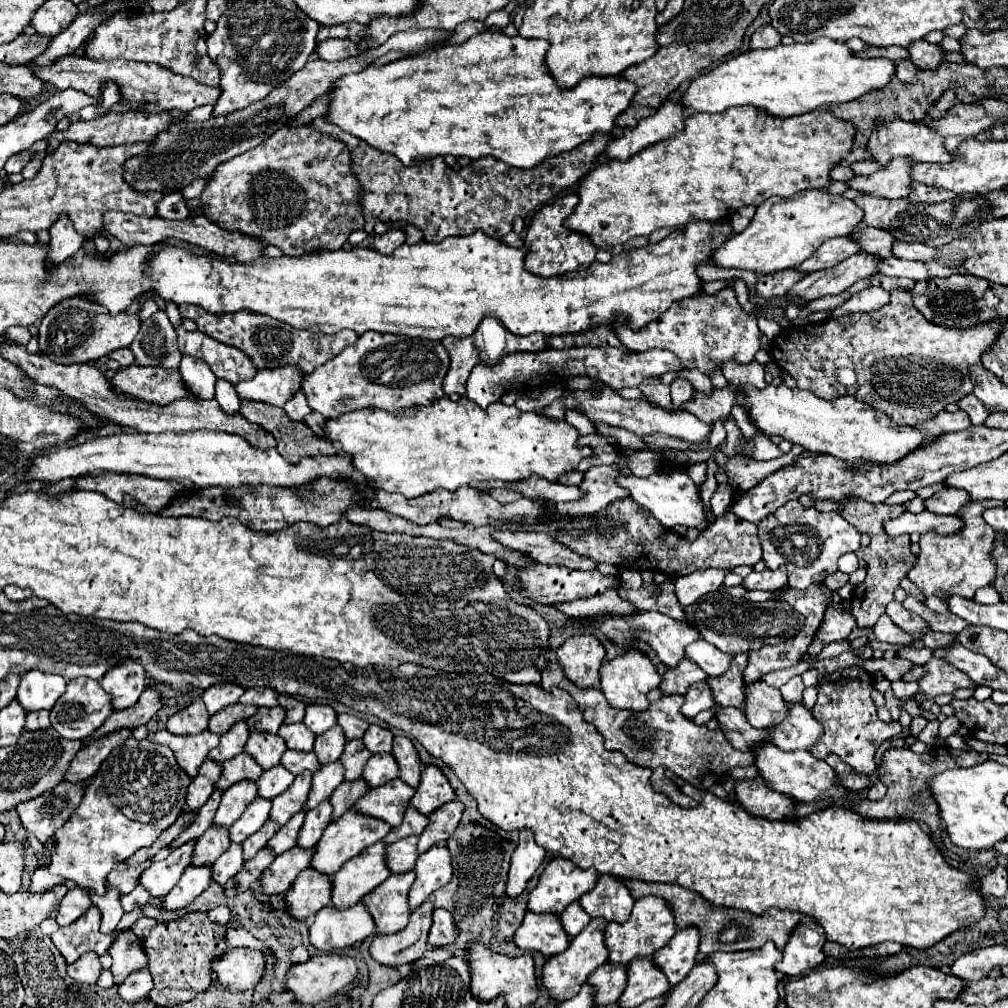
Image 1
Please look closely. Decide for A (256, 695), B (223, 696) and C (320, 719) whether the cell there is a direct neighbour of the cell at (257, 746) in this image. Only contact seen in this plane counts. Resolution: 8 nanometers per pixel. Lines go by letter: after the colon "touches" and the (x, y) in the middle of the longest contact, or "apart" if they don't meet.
A: apart
B: apart
C: apart

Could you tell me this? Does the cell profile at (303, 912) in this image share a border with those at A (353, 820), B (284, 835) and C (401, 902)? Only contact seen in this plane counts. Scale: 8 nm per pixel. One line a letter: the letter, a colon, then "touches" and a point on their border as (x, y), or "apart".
A: touches (319, 870)
B: apart
C: apart

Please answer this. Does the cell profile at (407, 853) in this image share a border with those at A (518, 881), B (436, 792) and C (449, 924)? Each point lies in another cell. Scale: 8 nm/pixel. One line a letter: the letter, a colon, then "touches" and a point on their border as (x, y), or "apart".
A: apart
B: apart
C: apart

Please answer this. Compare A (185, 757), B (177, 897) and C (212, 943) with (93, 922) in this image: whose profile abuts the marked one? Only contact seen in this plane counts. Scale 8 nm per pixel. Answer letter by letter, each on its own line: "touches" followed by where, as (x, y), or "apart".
A: apart
B: apart
C: apart

